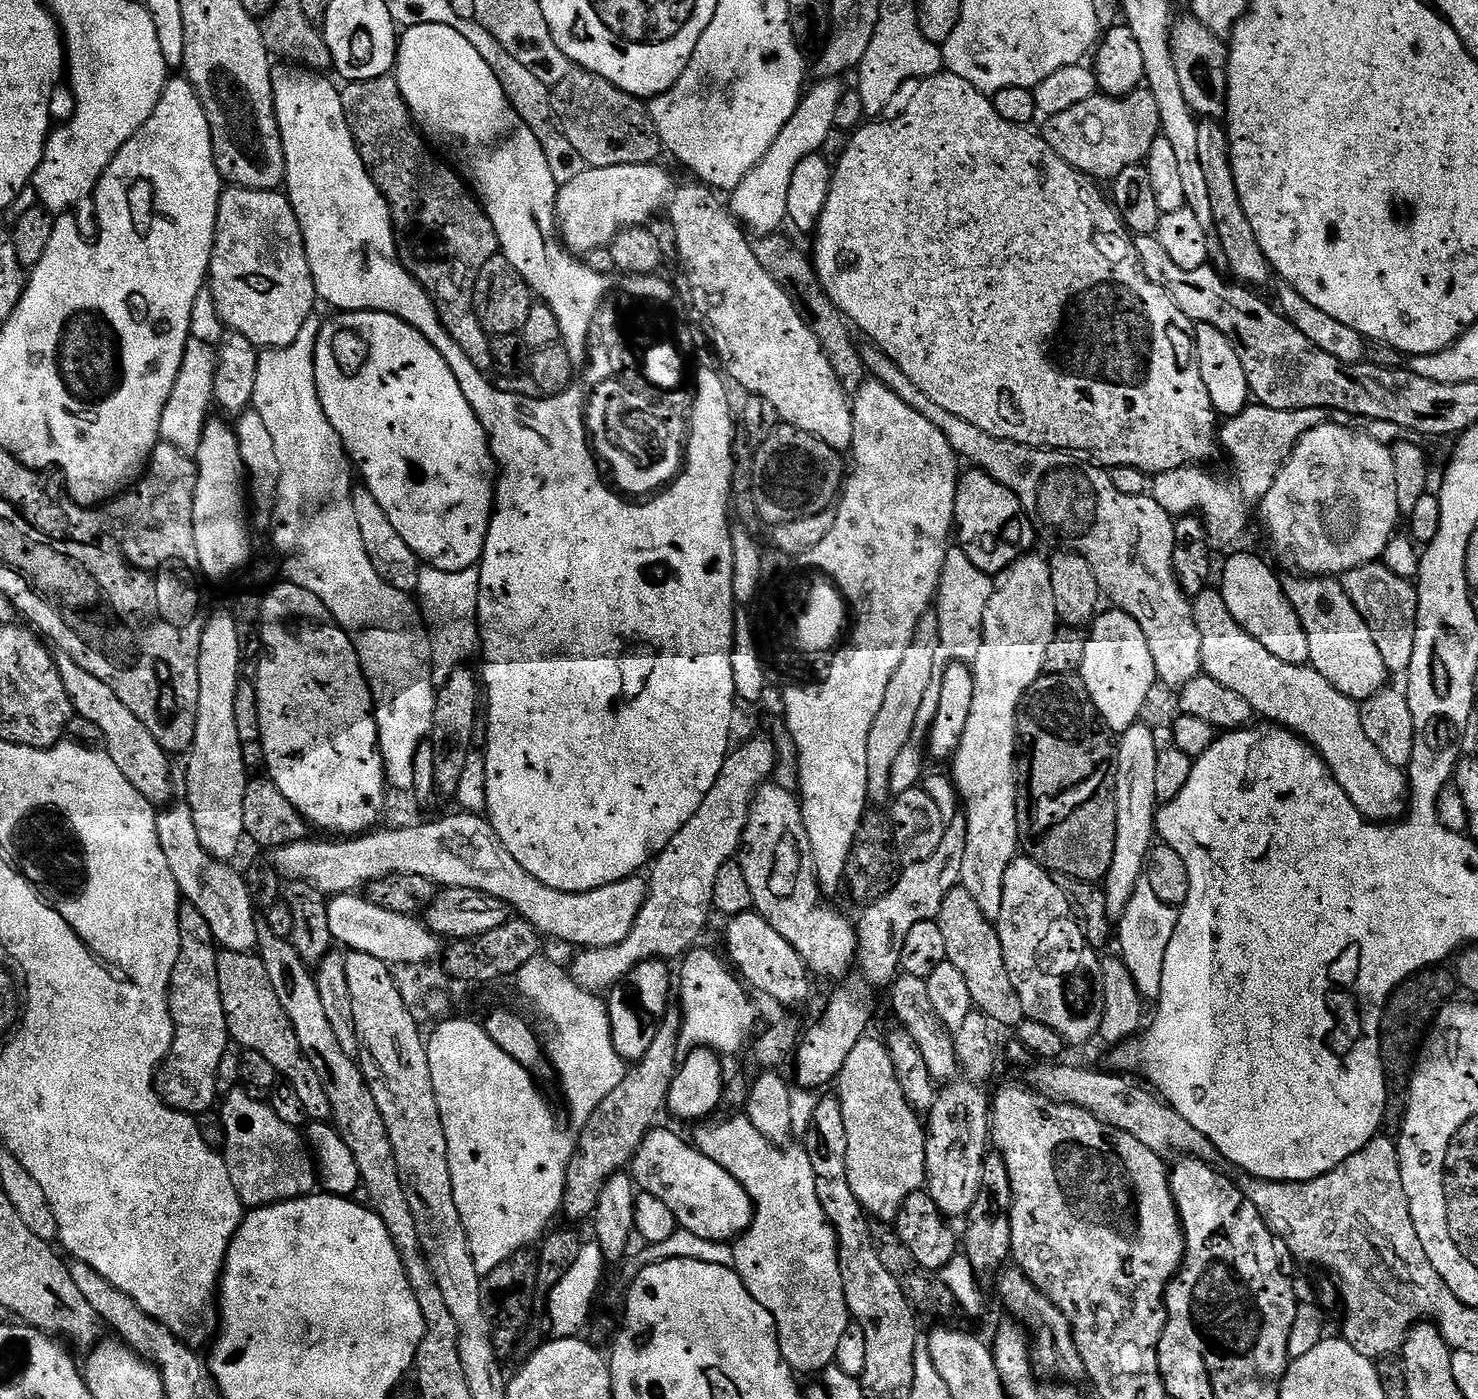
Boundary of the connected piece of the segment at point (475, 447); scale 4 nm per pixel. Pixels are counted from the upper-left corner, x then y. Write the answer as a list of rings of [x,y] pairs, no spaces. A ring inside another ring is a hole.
[[[340,312],[333,320],[325,319],[320,326],[320,333],[316,339],[316,385],[318,386],[318,398],[322,402],[322,410],[326,418],[330,418],[330,426],[342,438],[344,449],[352,461],[353,469],[357,473],[364,475],[363,487],[369,488],[374,494],[374,499],[382,510],[386,510],[386,518],[390,518],[390,523],[394,525],[394,530],[398,530],[398,535],[402,537],[402,542],[414,550],[414,554],[419,556],[427,567],[438,570],[466,570],[479,565],[484,547],[486,546],[486,534],[490,530],[492,521],[492,508],[496,505],[496,482],[498,479],[498,469],[496,459],[492,457],[492,451],[488,445],[488,435],[478,422],[470,402],[466,402],[466,397],[458,387],[458,378],[454,378],[454,370],[446,366],[446,358],[434,350],[434,346],[414,326],[402,322],[402,318],[392,316],[389,312]]]

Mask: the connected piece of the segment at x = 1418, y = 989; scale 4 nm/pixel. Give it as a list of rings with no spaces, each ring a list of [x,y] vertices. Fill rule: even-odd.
[[[1433,966],[1414,973],[1408,980],[1401,982],[1388,999],[1388,1006],[1384,1009],[1384,1021],[1380,1023],[1380,1057],[1389,1089],[1403,1089],[1409,1083],[1432,1021],[1441,1008],[1453,999],[1452,991],[1457,991],[1458,981],[1446,969],[1444,966]]]

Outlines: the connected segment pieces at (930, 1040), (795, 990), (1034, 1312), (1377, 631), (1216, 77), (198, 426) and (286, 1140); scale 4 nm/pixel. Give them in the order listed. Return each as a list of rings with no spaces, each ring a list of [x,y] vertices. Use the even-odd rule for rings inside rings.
[[[900,974],[890,985],[892,991],[892,1012],[901,1029],[907,1032],[912,1045],[922,1054],[922,1062],[926,1062],[926,1070],[933,1081],[952,1082],[960,1072],[960,1063],[956,1053],[956,1041],[953,1033],[941,1022],[938,1014],[930,1006],[928,997],[928,981],[914,978],[914,974]]]
[[[753,910],[731,917],[727,924],[724,936],[728,939],[728,952],[733,960],[731,963],[749,989],[757,988],[780,1004],[804,1004],[811,998],[814,980],[808,965],[798,950],[794,950],[794,946],[790,946],[790,942],[786,942],[786,938],[782,938],[782,934],[778,934],[770,922],[766,922],[766,918]]]
[[[1012,1266],[1007,1270],[1001,1271],[998,1276],[998,1285],[1000,1284],[1000,1300],[1017,1316],[1020,1320],[1032,1324],[1036,1331],[1036,1344],[1032,1348],[1032,1363],[1041,1373],[1049,1372],[1049,1377],[1059,1378],[1064,1382],[1076,1382],[1072,1380],[1084,1380],[1086,1373],[1084,1363],[1076,1349],[1076,1336],[1072,1333],[1072,1323],[1046,1298],[1037,1290],[1030,1278],[1021,1272],[1019,1268]]]
[[[1383,562],[1363,564],[1343,573],[1342,583],[1346,594],[1350,594],[1350,602],[1358,606],[1358,614],[1362,614],[1366,626],[1370,626],[1370,634],[1374,634],[1378,654],[1382,654],[1382,662],[1386,662],[1389,673],[1407,673],[1410,669],[1410,658],[1414,658],[1419,608],[1417,585],[1411,579],[1394,574]]]
[[[1185,14],[1172,25],[1172,58],[1174,70],[1178,72],[1178,83],[1190,110],[1197,118],[1223,121],[1228,115],[1228,50],[1223,39],[1212,35],[1195,16]]]
[[[190,338],[186,342],[186,350],[182,354],[182,366],[178,370],[174,390],[170,390],[170,398],[162,410],[160,423],[160,440],[170,446],[178,446],[178,450],[182,450],[182,454],[187,456],[195,457],[198,445],[202,443],[202,430],[210,419],[208,411],[213,411],[215,373],[216,348],[206,342]]]
[[[236,1087],[223,1097],[220,1113],[227,1134],[222,1155],[234,1190],[247,1209],[296,1200],[315,1191],[318,1174],[305,1137],[283,1122],[267,1101],[251,1098],[244,1088]]]

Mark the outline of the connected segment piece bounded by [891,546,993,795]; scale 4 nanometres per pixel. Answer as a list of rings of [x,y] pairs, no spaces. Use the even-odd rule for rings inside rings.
[[[959,546],[949,547],[934,601],[934,611],[938,618],[938,634],[940,635],[938,658],[934,661],[934,675],[930,687],[926,690],[926,698],[922,698],[922,706],[918,710],[918,722],[914,722],[910,742],[906,746],[902,746],[902,754],[898,754],[898,758],[894,761],[891,771],[893,795],[905,793],[906,790],[917,787],[925,775],[924,756],[926,760],[928,734],[931,732],[932,723],[938,714],[938,702],[942,702],[942,678],[946,678],[949,664],[975,661],[974,642],[979,641],[984,629],[986,602],[990,602],[992,582],[993,577],[987,572],[978,570],[978,566],[974,566],[974,562],[970,562],[970,558],[966,558],[966,554]]]

